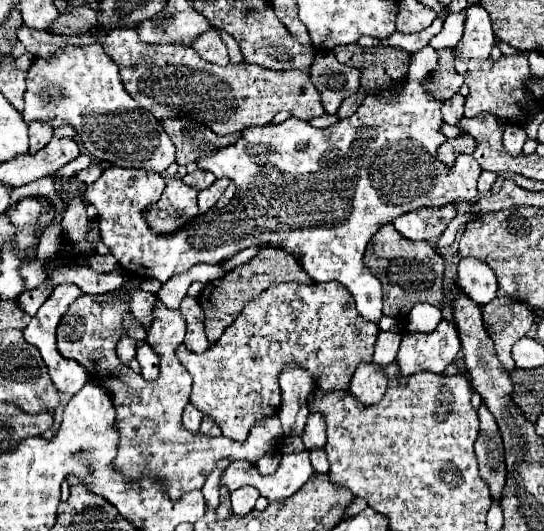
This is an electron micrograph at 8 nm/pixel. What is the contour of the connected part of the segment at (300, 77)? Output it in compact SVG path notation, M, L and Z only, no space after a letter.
M114 30L108 32L102 40L104 52L118 64L120 78L124 82L124 88L128 94L144 106L148 112L156 116L156 120L168 120L168 118L192 118L194 122L204 124L212 132L224 136L232 132L240 132L248 126L264 126L270 124L272 118L286 110L298 120L312 120L316 116L324 114L324 106L320 102L320 92L310 82L310 70L266 70L256 64L240 62L240 64L210 64L198 56L194 48L178 48L178 46L152 46L142 44L138 40L136 30Z

